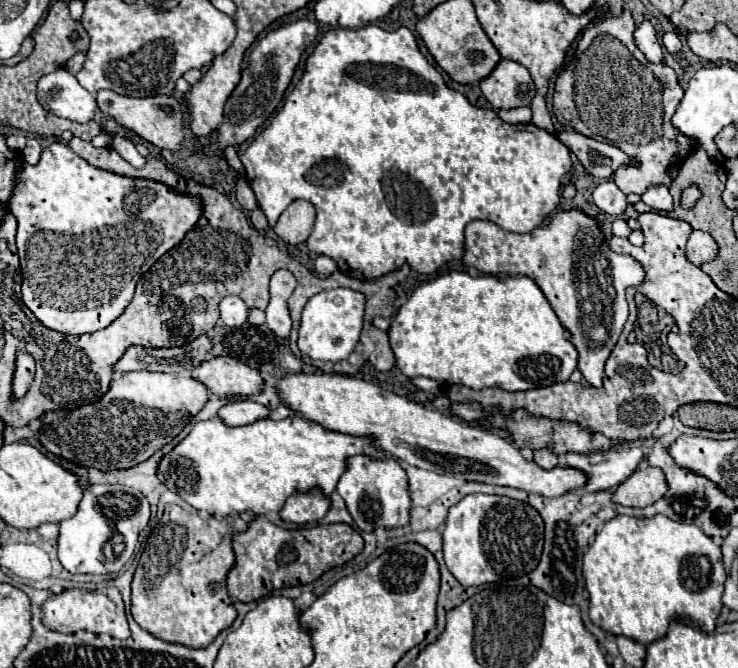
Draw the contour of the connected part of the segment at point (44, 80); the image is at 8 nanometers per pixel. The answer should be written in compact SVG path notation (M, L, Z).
M66 68L46 74L38 82L38 100L56 116L88 122L96 114L96 96L88 92Z

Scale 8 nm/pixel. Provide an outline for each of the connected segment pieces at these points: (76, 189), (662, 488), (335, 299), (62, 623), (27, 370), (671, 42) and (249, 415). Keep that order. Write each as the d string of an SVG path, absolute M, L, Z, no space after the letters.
M54 142L54 144L46 146L42 150L42 158L36 166L22 164L22 170L18 172L18 186L16 188L14 188L14 194L10 198L10 212L18 220L16 246L18 246L18 254L20 254L20 262L22 262L22 272L24 272L22 274L24 276L22 300L46 328L52 328L52 330L62 332L62 334L92 334L92 332L98 332L98 330L110 326L116 318L120 318L122 312L126 310L126 306L130 304L132 296L134 296L134 286L140 280L140 276L162 254L172 250L186 236L186 232L194 228L194 224L204 214L204 204L202 204L200 196L194 196L194 194L188 194L188 192L176 192L174 188L170 188L162 182L152 182L152 180L144 180L144 178L130 178L130 176L122 176L122 174L114 174L114 172L102 170L102 168L96 168L96 166L88 164L84 158L80 158L64 142Z
M648 466L646 470L634 472L626 482L622 482L614 490L614 502L622 506L636 506L644 508L654 504L668 492L666 476L660 468Z
M347 288L322 291L308 300L302 312L298 348L312 360L344 360L354 350L364 324L365 296Z
M114 586L100 588L100 590L80 590L80 588L64 590L58 596L50 596L44 602L42 610L44 610L46 628L50 630L58 630L66 634L72 634L78 630L90 630L94 634L110 634L112 638L122 638L122 640L130 638L122 594Z
M20 350L16 356L16 370L14 370L14 382L12 382L12 398L22 398L30 384L34 382L34 356L30 352Z
M666 32L666 34L662 36L662 44L666 46L666 50L668 50L670 54L676 54L676 52L682 50L682 40L680 40L680 36L678 36L676 32Z
M236 400L218 410L218 418L222 418L228 426L246 426L268 416L270 410L252 400Z

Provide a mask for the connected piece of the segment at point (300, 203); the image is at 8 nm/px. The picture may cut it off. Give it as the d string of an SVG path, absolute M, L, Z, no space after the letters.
M294 200L280 216L274 232L288 244L302 244L312 232L316 210L306 200Z

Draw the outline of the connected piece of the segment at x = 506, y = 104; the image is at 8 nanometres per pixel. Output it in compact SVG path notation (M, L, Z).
M504 58L486 78L480 80L480 90L494 108L516 108L528 106L536 88L522 64Z

